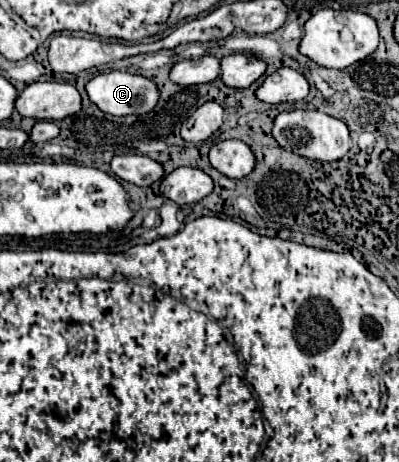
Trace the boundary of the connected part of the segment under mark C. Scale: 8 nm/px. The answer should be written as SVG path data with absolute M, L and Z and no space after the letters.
M111 71L87 83L89 99L109 115L143 115L159 103L155 81L127 71Z

